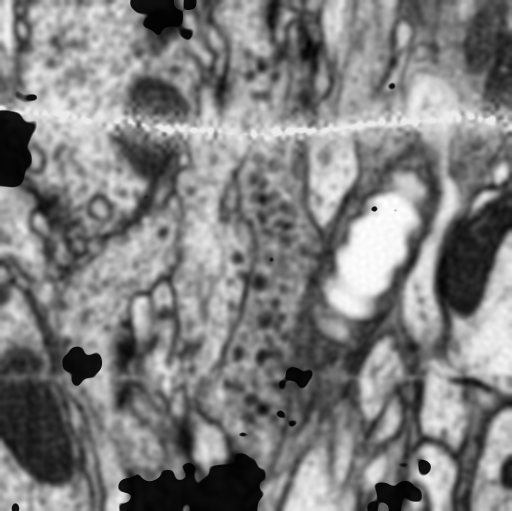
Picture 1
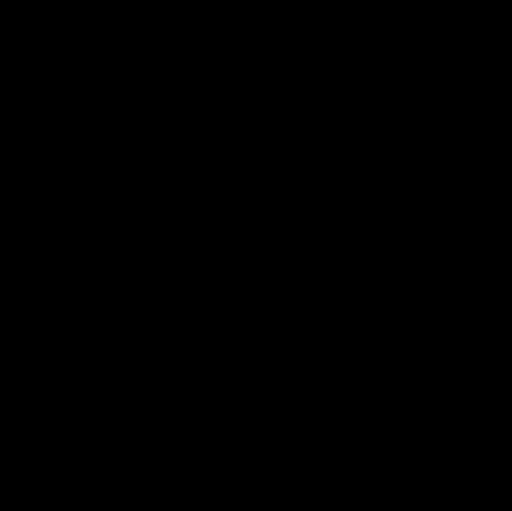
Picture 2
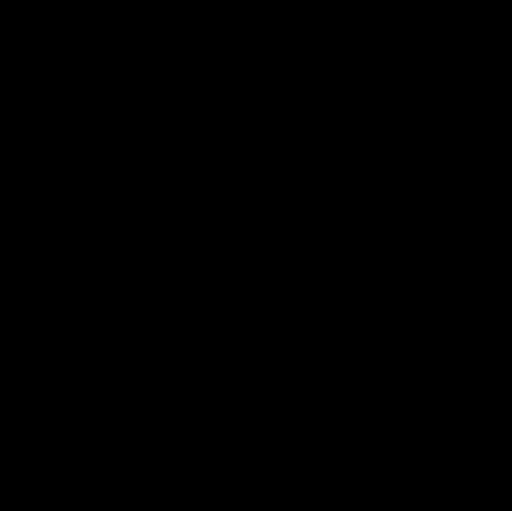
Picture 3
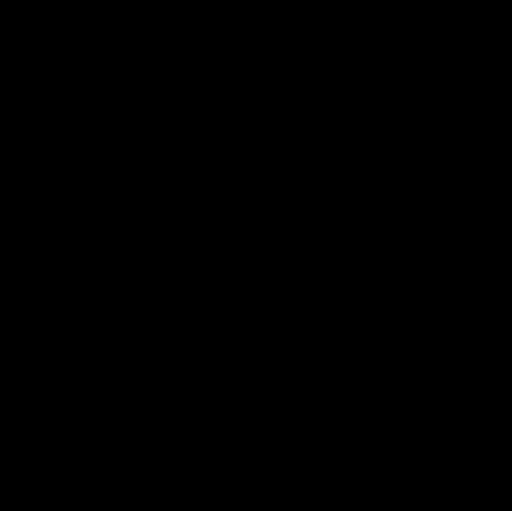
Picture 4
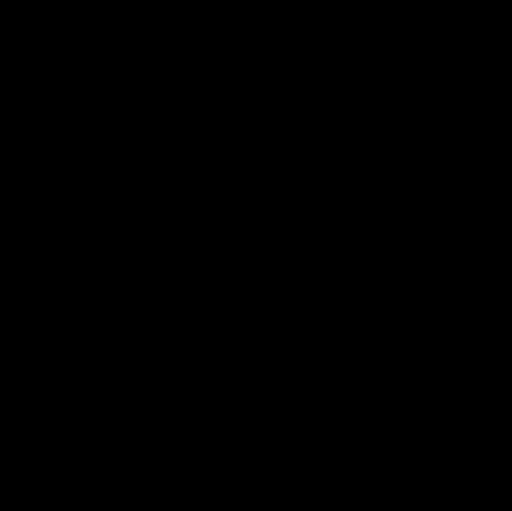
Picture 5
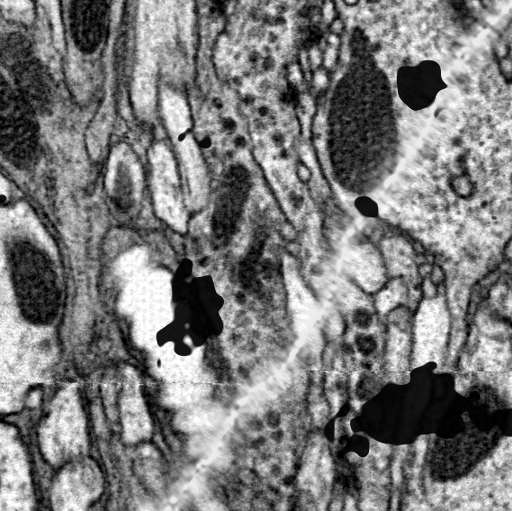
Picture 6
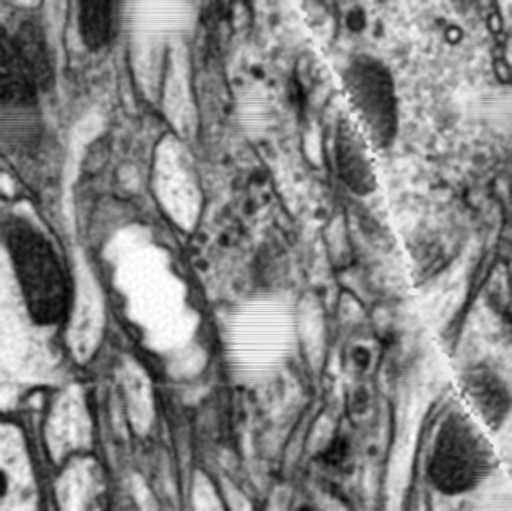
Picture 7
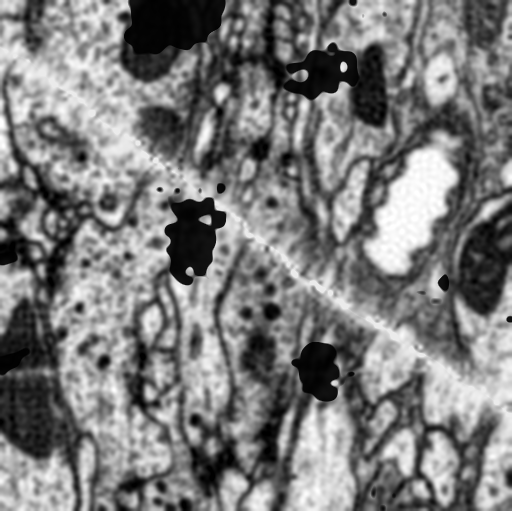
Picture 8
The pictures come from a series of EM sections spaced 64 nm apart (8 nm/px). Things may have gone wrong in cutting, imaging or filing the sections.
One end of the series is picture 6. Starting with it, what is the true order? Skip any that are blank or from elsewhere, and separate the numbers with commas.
6, 7, 1, 8

